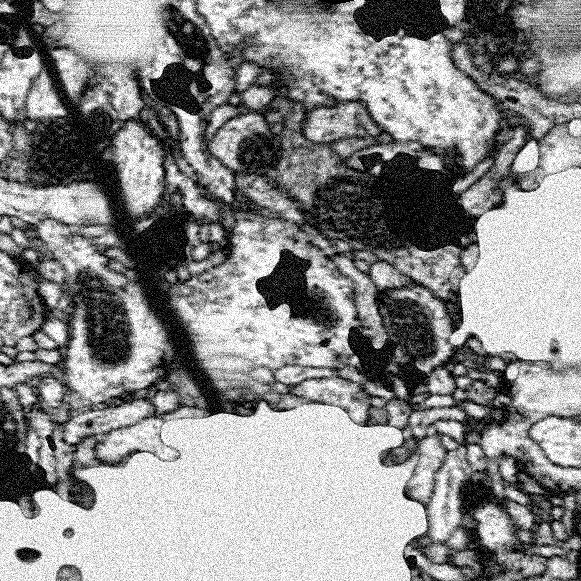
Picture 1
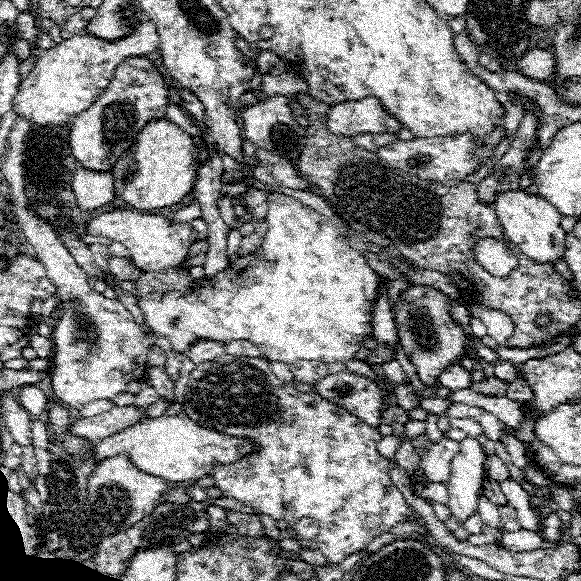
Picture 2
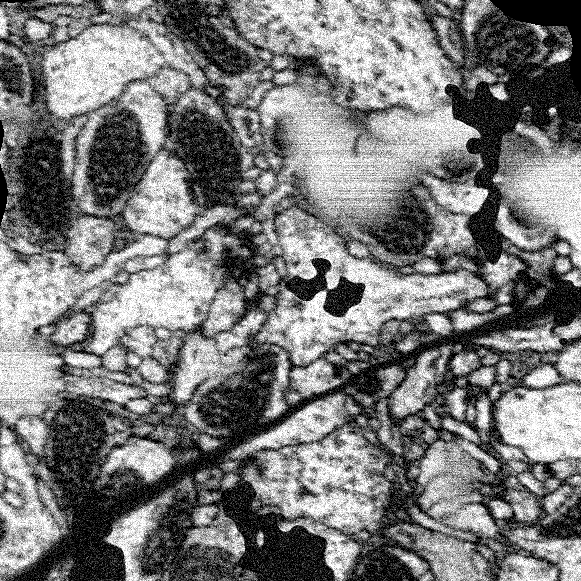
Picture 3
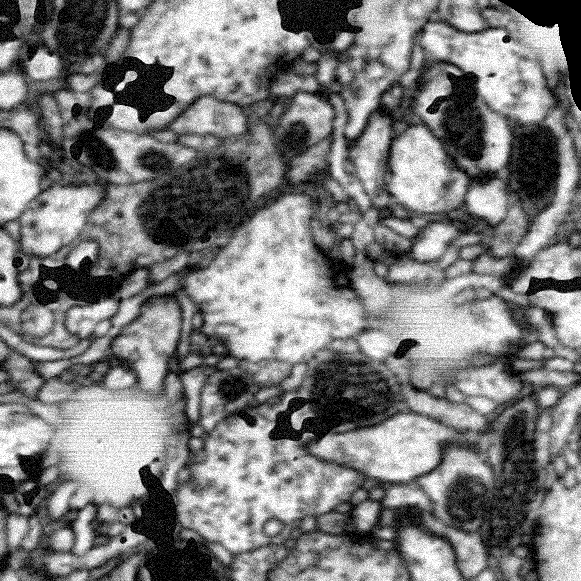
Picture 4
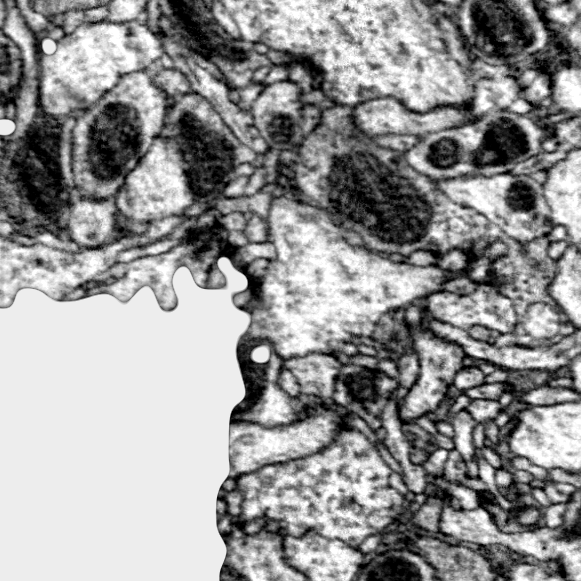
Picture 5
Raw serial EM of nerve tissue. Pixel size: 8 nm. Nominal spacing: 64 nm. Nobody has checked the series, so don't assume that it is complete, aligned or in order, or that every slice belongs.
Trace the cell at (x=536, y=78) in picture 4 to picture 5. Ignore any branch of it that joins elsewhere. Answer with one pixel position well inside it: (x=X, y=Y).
(x=76, y=70)

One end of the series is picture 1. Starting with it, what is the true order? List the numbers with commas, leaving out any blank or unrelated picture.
1, 2, 4, 5, 3

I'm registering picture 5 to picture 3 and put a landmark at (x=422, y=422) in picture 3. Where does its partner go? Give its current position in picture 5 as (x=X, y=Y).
(x=428, y=433)

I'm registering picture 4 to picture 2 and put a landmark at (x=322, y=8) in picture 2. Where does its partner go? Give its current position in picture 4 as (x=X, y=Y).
(x=258, y=8)

